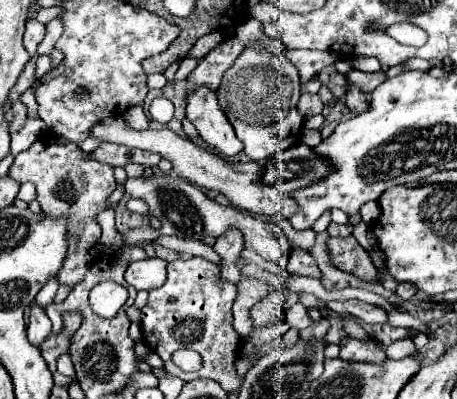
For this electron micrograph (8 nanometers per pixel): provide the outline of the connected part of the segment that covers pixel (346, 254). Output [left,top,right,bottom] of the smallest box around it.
[328,236,378,284]

